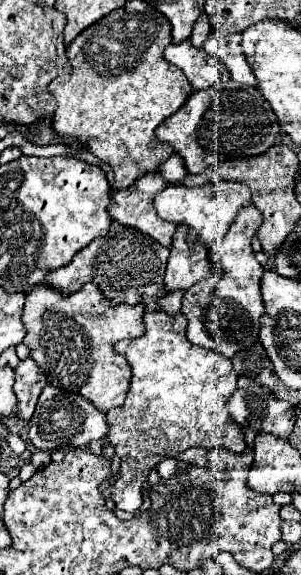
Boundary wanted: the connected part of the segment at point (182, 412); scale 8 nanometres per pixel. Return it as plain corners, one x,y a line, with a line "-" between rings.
164,311
158,313
146,313
144,315
146,333
136,339
118,341
114,345
114,351
124,355
130,369
132,369
132,381
130,389
126,393
126,401
122,407
112,409
106,413
108,421
108,439
112,447
116,449
116,455
120,457
120,477
110,487
110,497
122,511
136,511
140,507
140,491
142,483
146,481
150,469
156,467
160,461
160,455
176,457
180,451
188,447
226,447
234,453
242,453
246,449
244,433
234,419
230,419
226,399
236,391
236,379
238,373
232,369
230,359
224,359
216,351
198,347
186,339
186,319
184,315
166,315

